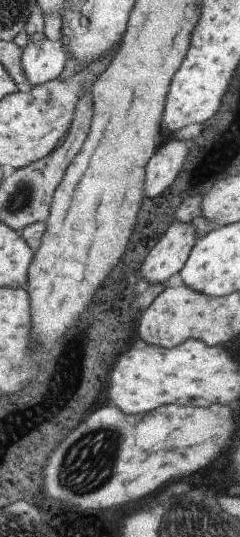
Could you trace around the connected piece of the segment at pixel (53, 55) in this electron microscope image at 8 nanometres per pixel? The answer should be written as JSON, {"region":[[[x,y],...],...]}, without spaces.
{"region":[[[28,41],[28,45],[22,49],[22,71],[28,87],[60,77],[66,63],[66,53],[62,53],[62,49],[64,47],[60,41]]]}

